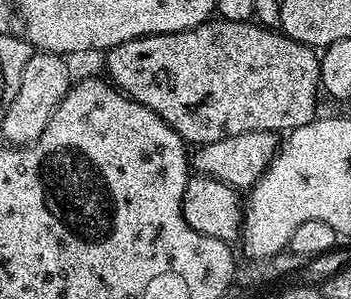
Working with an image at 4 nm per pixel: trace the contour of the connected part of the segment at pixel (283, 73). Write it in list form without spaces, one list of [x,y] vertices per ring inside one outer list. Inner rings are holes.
[[[209,20],[200,26],[195,26],[182,32],[151,34],[145,38],[126,40],[122,44],[115,46],[113,50],[107,51],[106,58],[108,58],[107,81],[111,82],[116,89],[121,90],[125,98],[132,98],[138,104],[142,104],[146,108],[150,108],[158,116],[162,116],[162,120],[166,120],[166,124],[170,124],[170,128],[174,128],[174,132],[178,132],[178,136],[182,136],[185,143],[188,144],[217,142],[223,138],[238,136],[242,132],[254,132],[255,130],[287,132],[312,121],[318,114],[318,110],[316,110],[316,97],[321,97],[322,94],[320,88],[319,53],[313,47],[302,44],[298,40],[290,40],[283,32],[267,29],[255,21],[225,22],[223,20]]]

